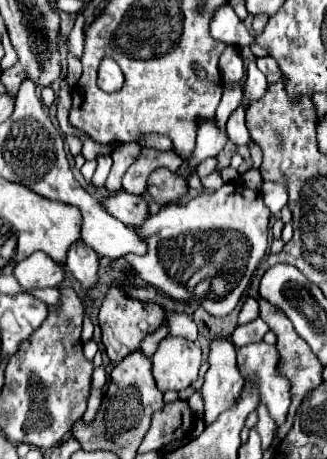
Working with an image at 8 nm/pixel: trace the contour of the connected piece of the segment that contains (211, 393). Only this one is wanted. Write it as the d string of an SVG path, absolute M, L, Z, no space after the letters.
M216 339L210 347L210 369L200 389L204 401L204 423L210 425L222 411L232 407L244 387L244 377L236 365L236 349L226 339Z

